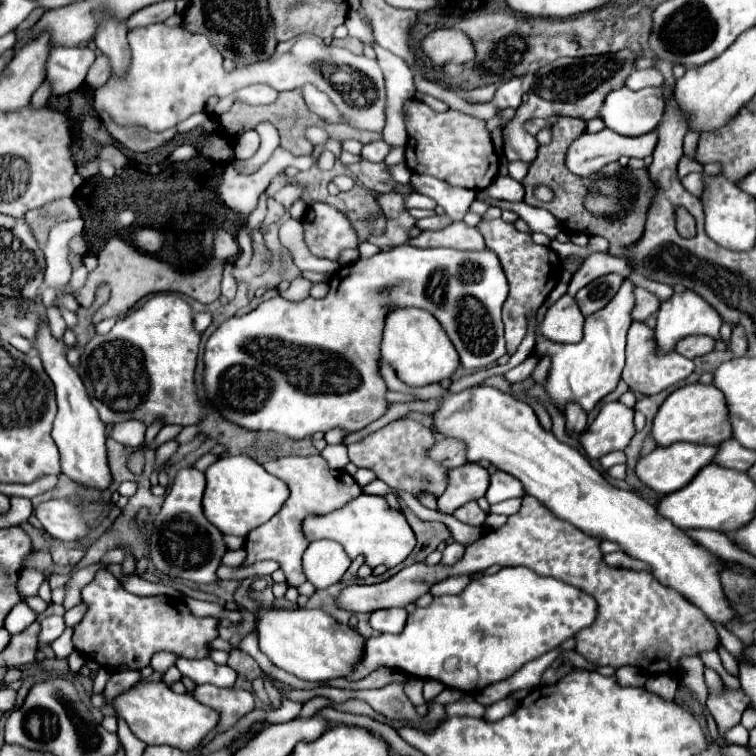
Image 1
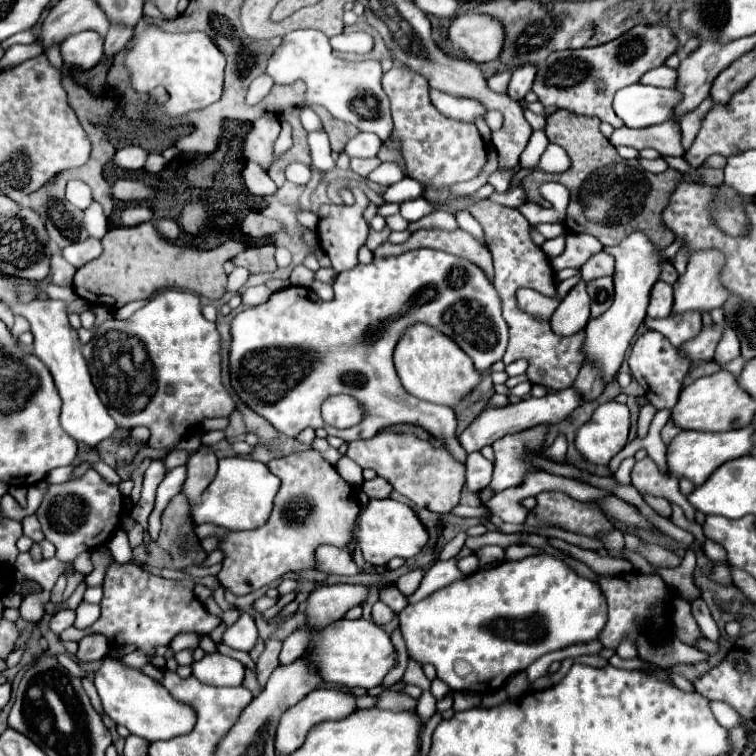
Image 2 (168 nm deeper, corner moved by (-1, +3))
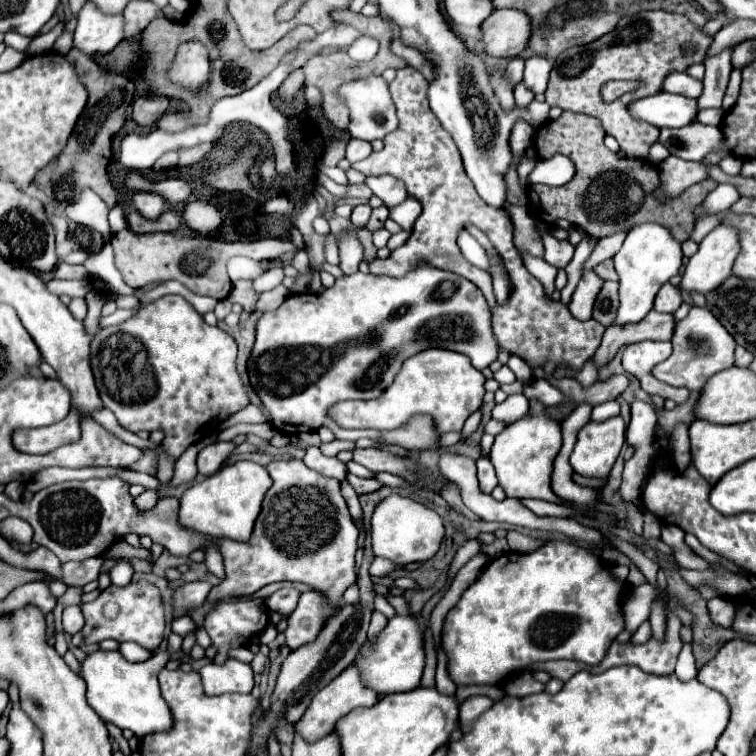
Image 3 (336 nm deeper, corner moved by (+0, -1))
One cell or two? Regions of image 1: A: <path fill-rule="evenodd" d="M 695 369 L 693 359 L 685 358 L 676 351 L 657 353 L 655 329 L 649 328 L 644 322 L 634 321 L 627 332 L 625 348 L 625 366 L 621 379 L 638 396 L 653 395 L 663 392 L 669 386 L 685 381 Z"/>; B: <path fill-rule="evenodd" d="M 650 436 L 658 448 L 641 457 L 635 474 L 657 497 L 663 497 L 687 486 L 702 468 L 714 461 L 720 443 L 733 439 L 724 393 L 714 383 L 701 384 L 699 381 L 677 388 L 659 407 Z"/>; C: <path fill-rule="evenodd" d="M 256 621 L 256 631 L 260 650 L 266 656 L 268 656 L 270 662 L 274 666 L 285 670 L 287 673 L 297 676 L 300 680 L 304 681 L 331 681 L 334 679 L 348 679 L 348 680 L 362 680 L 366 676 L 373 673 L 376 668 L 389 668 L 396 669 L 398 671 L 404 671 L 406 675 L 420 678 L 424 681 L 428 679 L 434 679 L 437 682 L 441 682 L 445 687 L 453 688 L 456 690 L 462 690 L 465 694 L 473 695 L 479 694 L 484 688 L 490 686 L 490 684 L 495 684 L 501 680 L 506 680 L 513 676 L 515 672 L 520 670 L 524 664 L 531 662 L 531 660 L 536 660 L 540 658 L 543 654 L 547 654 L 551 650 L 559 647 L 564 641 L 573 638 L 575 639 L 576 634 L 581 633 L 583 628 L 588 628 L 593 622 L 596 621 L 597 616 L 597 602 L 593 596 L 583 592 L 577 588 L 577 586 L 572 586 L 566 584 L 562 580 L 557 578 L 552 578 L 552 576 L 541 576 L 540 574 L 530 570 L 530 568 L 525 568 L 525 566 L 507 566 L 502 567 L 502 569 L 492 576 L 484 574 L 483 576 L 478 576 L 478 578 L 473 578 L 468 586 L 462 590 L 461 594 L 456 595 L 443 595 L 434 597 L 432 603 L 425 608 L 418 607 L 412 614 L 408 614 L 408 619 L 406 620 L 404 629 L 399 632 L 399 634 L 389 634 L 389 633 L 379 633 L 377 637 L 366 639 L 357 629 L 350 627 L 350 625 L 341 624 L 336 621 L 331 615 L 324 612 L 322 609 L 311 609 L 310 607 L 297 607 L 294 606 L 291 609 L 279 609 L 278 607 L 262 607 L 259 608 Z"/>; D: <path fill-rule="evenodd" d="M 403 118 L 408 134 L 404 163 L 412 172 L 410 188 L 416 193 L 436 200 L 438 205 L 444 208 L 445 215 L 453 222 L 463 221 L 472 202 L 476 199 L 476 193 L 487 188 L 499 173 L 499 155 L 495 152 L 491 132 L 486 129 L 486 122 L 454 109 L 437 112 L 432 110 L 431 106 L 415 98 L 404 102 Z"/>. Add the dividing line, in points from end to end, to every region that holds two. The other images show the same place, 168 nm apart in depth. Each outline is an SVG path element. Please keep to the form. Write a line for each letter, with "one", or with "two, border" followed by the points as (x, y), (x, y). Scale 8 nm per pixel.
A: one
B: two, border (718, 445), (682, 440), (658, 446)
C: two, border (367, 639), (359, 664), (347, 678)
D: two, border (412, 173), (426, 173), (452, 185), (467, 187), (476, 192)

